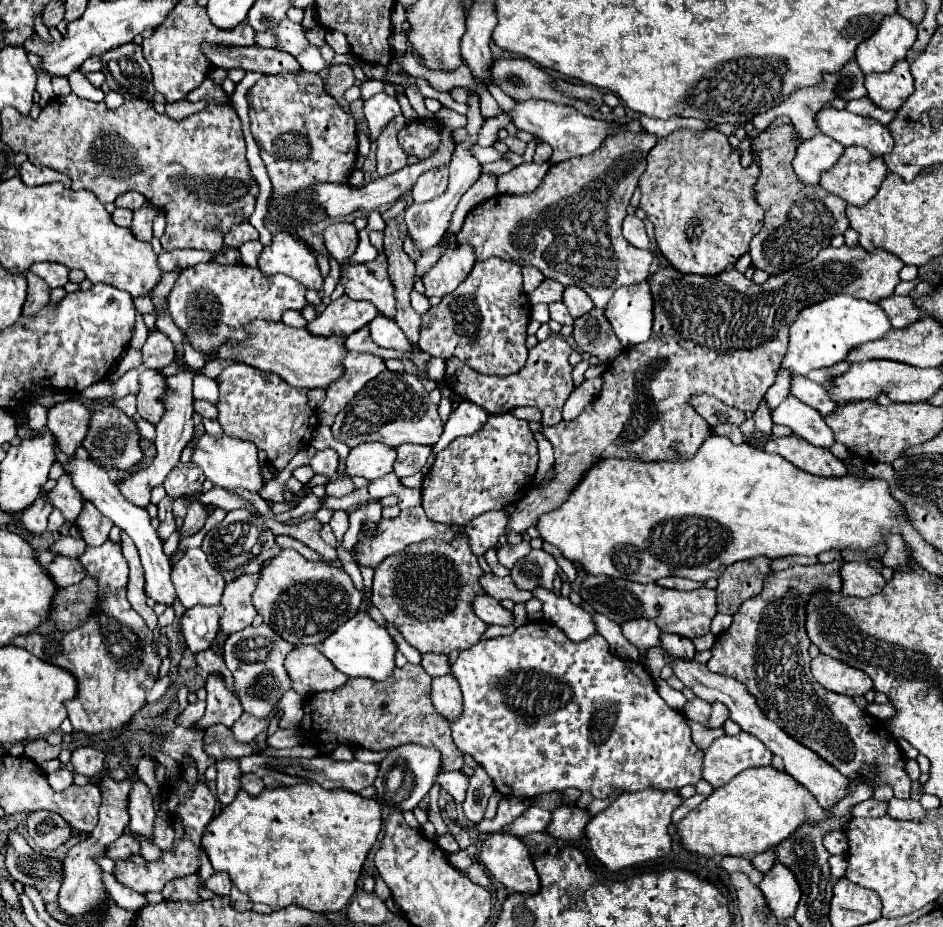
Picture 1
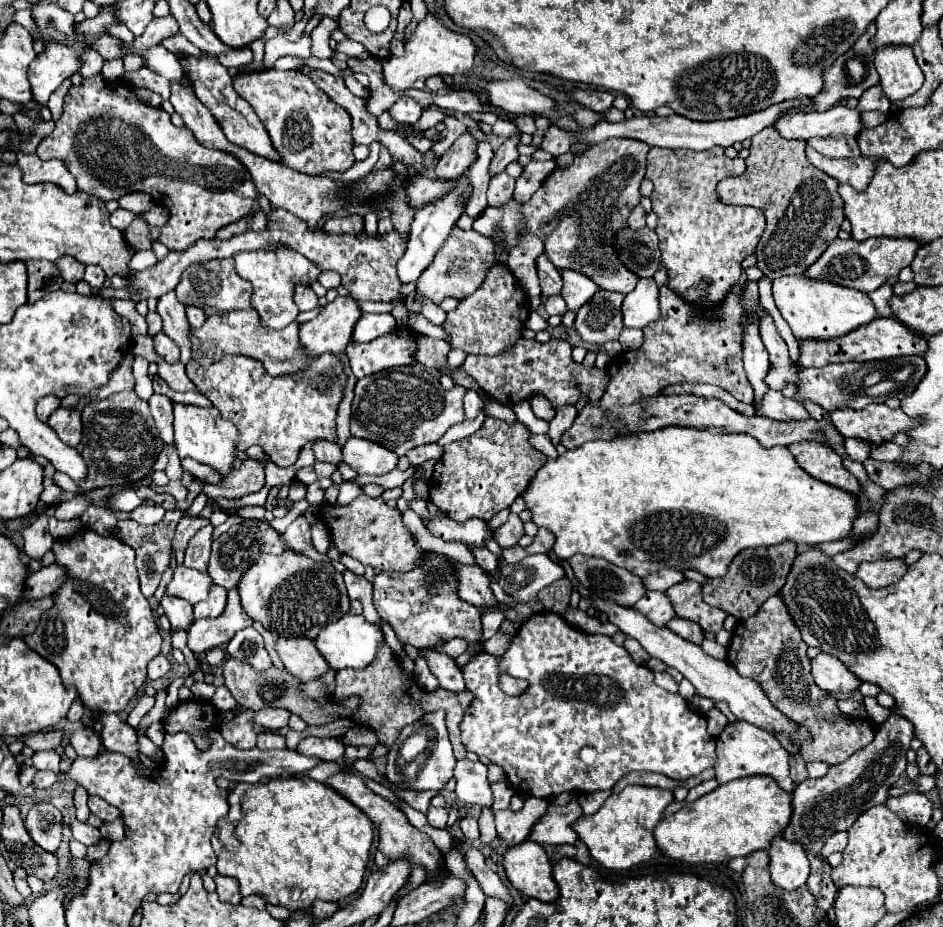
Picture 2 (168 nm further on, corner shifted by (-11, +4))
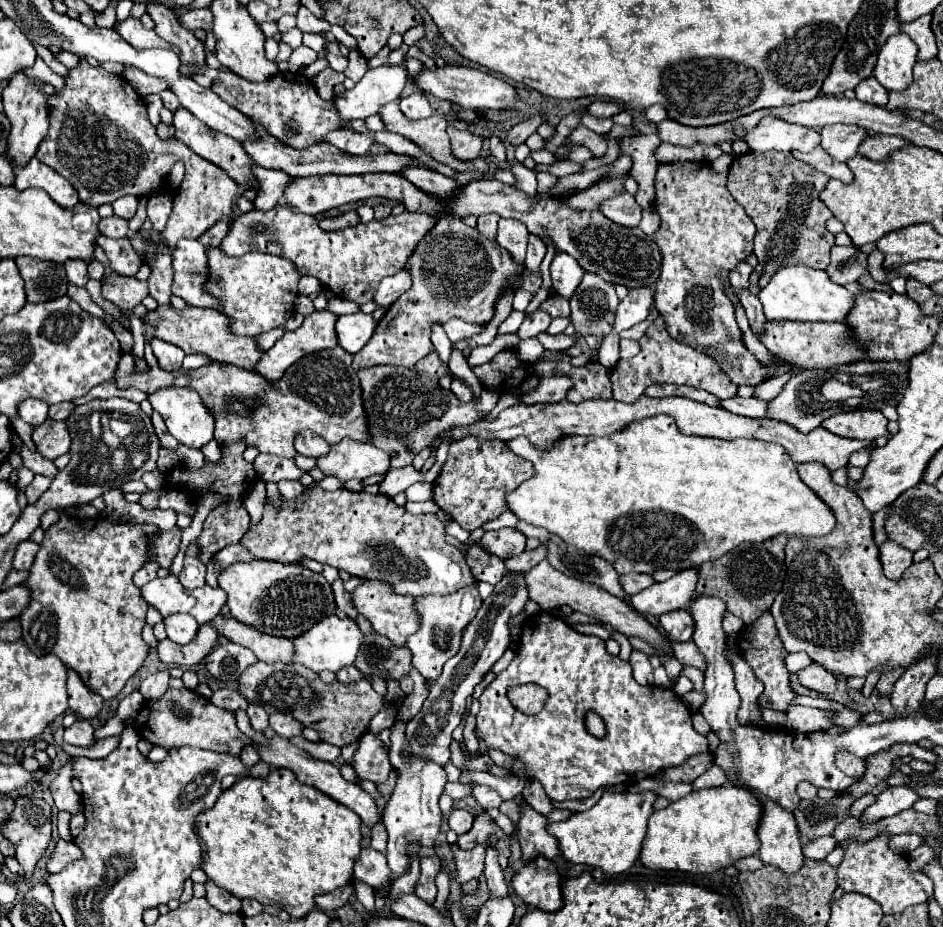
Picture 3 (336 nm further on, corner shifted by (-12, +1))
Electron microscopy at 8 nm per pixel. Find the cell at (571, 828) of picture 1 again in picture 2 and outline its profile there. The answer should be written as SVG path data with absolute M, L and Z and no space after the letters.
M570 800L566 806L550 804L546 814L532 826L528 840L538 844L576 844L578 836L572 832L572 824L580 814L582 808L578 800Z

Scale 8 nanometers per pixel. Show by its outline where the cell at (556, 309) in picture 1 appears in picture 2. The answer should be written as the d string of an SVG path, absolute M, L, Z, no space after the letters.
M548 296L544 300L544 308L548 312L548 316L554 316L554 314L564 314L568 308L564 304L564 298L562 296Z

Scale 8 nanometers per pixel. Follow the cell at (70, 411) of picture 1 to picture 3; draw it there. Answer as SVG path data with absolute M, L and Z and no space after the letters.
M47 419L47 423L43 423L41 427L35 427L33 441L37 445L37 451L51 461L67 453L71 447L71 435L67 431L67 423L55 419Z

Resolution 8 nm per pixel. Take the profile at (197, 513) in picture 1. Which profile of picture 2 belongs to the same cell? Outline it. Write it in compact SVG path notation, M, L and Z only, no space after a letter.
M182 518L176 526L176 532L174 532L174 538L172 538L172 548L176 552L176 564L180 566L182 564L182 558L184 558L184 550L186 550L186 544L188 540L202 528L206 526L208 520L204 518Z

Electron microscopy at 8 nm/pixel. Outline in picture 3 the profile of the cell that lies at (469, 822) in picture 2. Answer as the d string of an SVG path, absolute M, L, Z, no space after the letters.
M455 809L449 815L449 827L457 833L457 835L465 835L465 831L469 831L469 827L473 825L473 815L465 809Z

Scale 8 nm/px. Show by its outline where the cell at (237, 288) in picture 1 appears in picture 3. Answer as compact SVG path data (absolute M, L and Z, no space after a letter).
M181 239L181 243L177 243L177 249L173 251L173 269L173 295L183 297L185 303L193 307L221 307L221 299L213 299L213 295L205 291L209 265L207 247L201 241Z

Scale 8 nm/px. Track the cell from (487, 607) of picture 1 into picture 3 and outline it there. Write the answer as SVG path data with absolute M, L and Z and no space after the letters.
M305 489L297 499L283 501L281 513L277 513L267 501L263 521L251 525L241 543L255 555L255 559L275 559L283 563L295 563L301 557L311 557L319 563L333 565L357 575L363 579L381 579L393 585L395 593L401 595L451 595L469 583L477 583L469 571L465 553L445 541L443 523L437 515L411 515L405 507L397 507L387 495L369 495L365 491L323 491L323 489Z

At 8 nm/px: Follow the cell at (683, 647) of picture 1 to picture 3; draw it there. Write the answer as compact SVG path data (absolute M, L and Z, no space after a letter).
M677 609L661 615L659 623L671 641L691 641L693 637L693 617L687 609Z

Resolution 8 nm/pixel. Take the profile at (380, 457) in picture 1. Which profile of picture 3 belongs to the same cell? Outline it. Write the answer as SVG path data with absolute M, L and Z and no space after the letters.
M343 439L333 445L327 455L317 459L317 467L327 475L335 475L341 483L347 483L349 479L385 475L389 471L389 455L371 443Z

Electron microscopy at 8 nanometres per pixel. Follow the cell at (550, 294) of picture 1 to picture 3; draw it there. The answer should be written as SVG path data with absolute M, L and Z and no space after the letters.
M529 235L529 247L527 247L527 259L525 259L525 269L531 273L539 273L541 261L547 253L547 247L541 239L537 239L537 235Z

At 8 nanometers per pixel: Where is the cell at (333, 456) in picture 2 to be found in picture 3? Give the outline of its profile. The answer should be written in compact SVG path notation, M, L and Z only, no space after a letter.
M303 431L297 435L295 449L297 449L297 453L301 453L305 457L315 457L315 459L329 453L329 445L325 443L325 439L321 439L319 435L315 435L311 431Z

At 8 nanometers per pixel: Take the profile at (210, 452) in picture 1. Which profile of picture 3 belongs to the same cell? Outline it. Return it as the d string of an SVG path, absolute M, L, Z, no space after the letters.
M167 387L167 389L161 389L157 393L151 393L149 401L151 401L153 409L163 415L169 433L179 443L183 443L187 447L193 447L193 449L201 449L203 445L207 445L213 439L215 415L211 413L211 409L205 403L201 403L201 399L195 391L181 389L181 387Z

